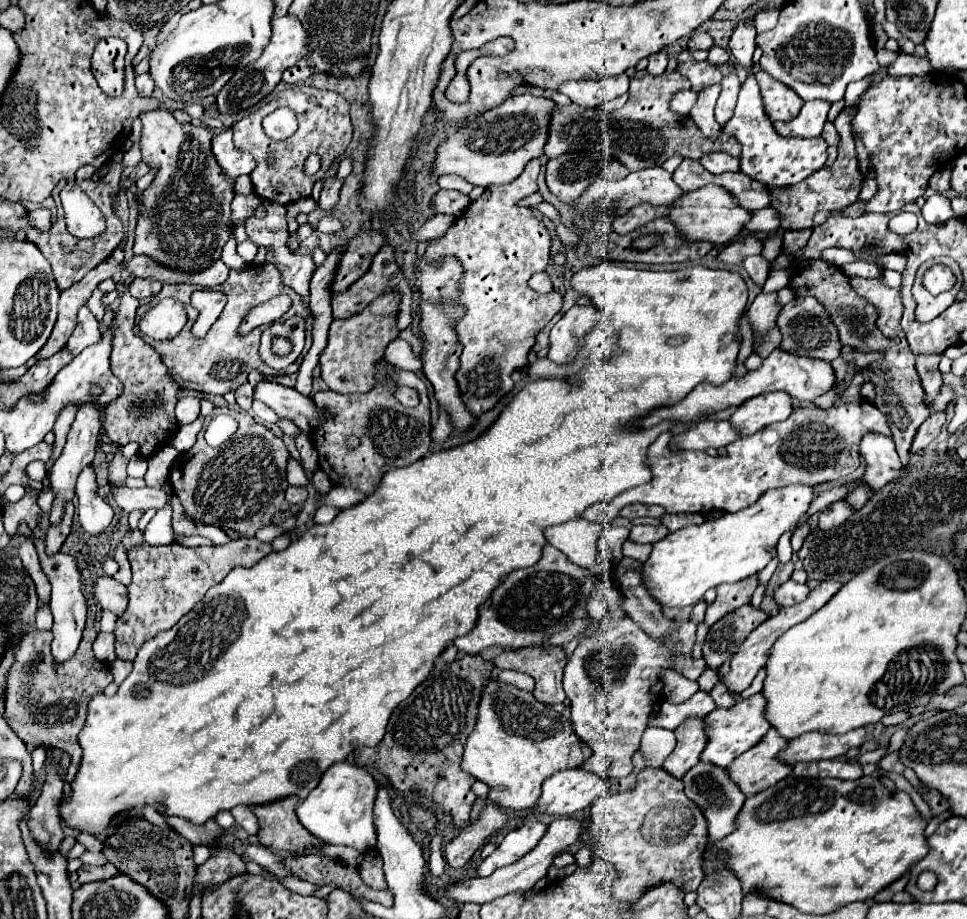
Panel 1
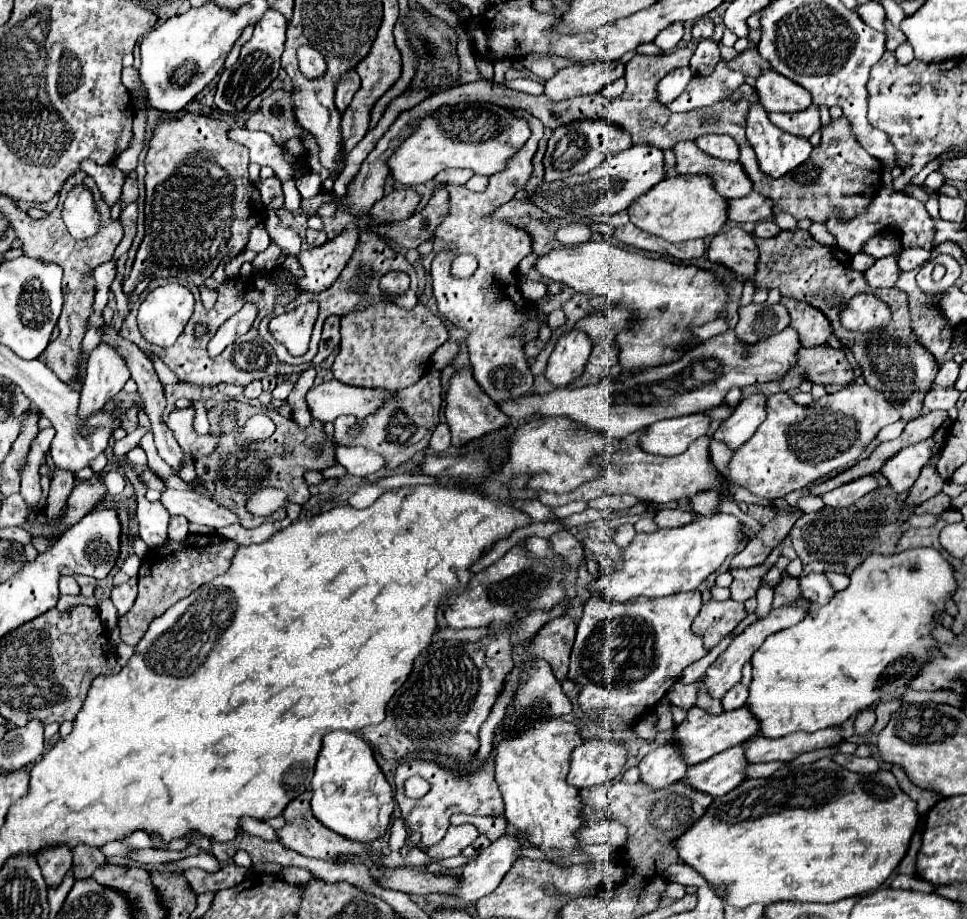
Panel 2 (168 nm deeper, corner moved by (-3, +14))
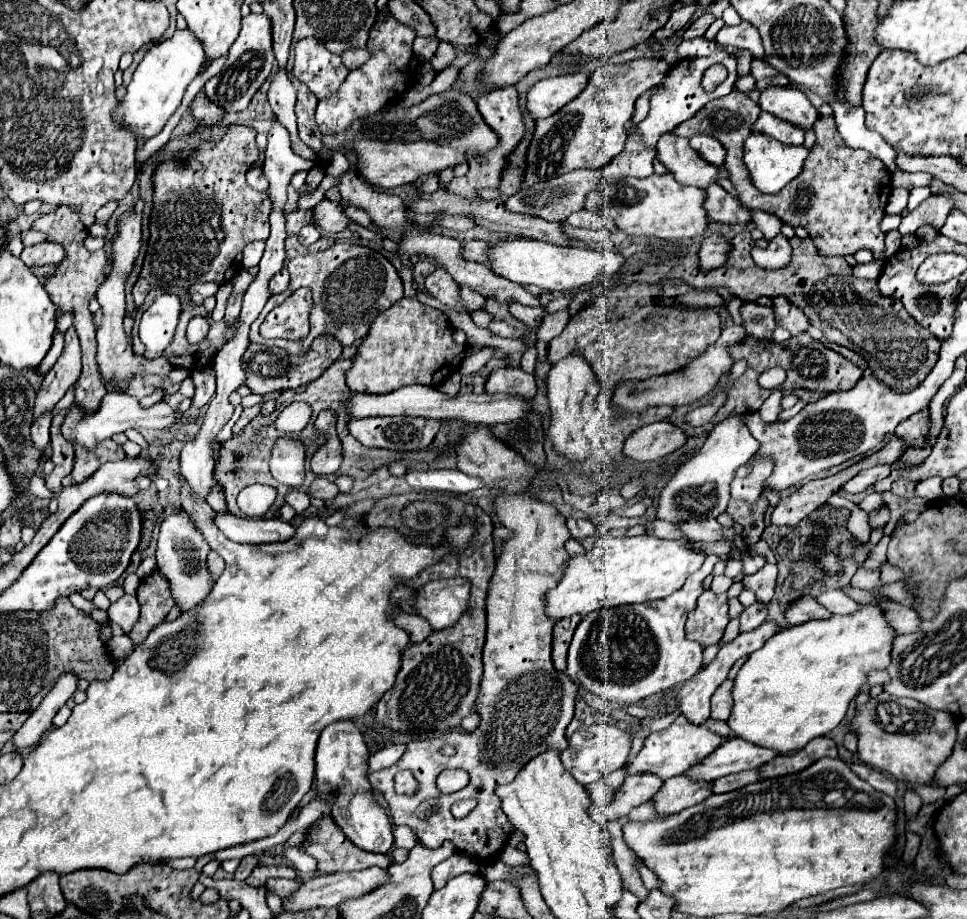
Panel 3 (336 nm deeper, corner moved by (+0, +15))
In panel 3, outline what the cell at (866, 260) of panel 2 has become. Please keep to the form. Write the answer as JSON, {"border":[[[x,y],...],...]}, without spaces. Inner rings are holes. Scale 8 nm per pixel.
{"border":[[[873,260],[869,264],[855,264],[853,276],[857,276],[857,278],[879,278],[881,268],[883,268],[883,264],[877,260]]]}

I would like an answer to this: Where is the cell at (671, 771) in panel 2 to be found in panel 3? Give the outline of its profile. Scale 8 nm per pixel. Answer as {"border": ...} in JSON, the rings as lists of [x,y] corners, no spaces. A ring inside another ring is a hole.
{"border":[[[649,772],[629,774],[623,786],[617,790],[613,802],[603,808],[607,820],[617,820],[619,816],[627,816],[631,808],[651,800],[661,786],[663,786],[663,780],[659,780],[659,776],[655,774],[649,774]]]}

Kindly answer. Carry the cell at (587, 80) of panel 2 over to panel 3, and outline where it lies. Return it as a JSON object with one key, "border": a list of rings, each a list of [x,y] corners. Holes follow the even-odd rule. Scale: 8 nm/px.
{"border":[[[573,72],[537,82],[527,94],[529,112],[535,118],[547,118],[555,114],[559,108],[563,108],[583,92],[589,78],[589,72]]]}

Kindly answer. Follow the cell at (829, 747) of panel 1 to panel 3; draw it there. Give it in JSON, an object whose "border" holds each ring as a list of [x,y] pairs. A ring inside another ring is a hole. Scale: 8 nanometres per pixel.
{"border":[[[731,738],[721,744],[711,756],[687,770],[691,778],[697,780],[717,780],[721,776],[759,768],[777,756],[775,750],[745,742],[743,738]]]}

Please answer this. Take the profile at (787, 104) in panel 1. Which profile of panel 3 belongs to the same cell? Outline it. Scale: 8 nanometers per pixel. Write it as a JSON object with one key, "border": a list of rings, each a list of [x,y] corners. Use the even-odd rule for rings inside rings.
{"border":[[[789,84],[787,88],[765,88],[761,92],[759,106],[781,120],[797,124],[803,130],[809,130],[819,118],[807,94],[795,84]]]}

